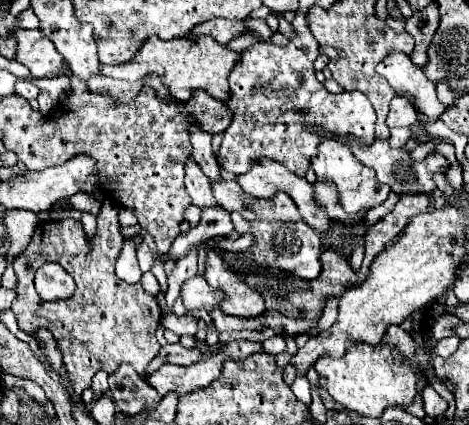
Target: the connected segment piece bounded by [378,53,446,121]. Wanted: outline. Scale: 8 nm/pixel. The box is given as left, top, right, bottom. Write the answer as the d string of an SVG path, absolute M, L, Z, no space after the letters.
M390 53L380 65L378 73L388 79L396 93L410 93L412 105L418 113L424 113L428 121L438 121L446 107L436 99L436 85L416 67L408 55Z

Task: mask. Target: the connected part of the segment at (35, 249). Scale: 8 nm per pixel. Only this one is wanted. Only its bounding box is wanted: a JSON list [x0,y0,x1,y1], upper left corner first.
[12,199,162,393]

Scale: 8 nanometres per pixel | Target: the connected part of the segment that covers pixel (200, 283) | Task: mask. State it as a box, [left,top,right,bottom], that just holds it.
[180,275,224,311]

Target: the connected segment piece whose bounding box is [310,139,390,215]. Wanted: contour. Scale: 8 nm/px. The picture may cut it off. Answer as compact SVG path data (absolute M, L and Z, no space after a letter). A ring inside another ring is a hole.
M324 139L318 145L318 153L316 153L316 157L310 159L310 163L312 163L312 169L318 177L318 181L330 181L336 185L336 191L340 193L338 195L340 207L348 215L358 215L362 209L372 209L372 207L382 205L390 193L390 187L378 183L376 175L366 165L362 165L352 155L352 151L348 151L348 147L344 147L344 143L336 141L336 139Z

